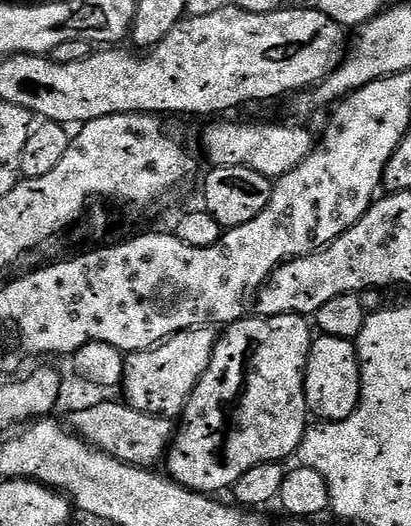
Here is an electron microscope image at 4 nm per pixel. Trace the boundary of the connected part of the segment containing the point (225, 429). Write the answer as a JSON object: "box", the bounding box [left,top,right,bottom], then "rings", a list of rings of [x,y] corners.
{"box":[165,314,312,496],"rings":[[[302,314],[272,318],[244,316],[230,323],[216,337],[209,368],[205,368],[178,419],[165,459],[169,477],[186,490],[215,496],[218,490],[230,491],[249,468],[266,462],[283,462],[290,454],[292,457],[309,425],[306,368],[312,341],[312,323]]]}

